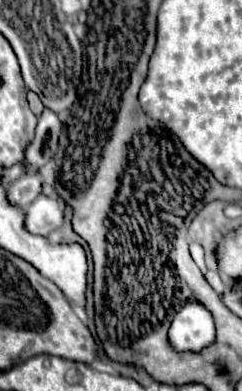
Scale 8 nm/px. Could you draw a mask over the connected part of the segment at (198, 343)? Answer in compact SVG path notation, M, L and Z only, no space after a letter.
M187 302L169 328L169 340L177 350L201 350L213 342L213 334L213 318L203 306L197 306L197 302Z

